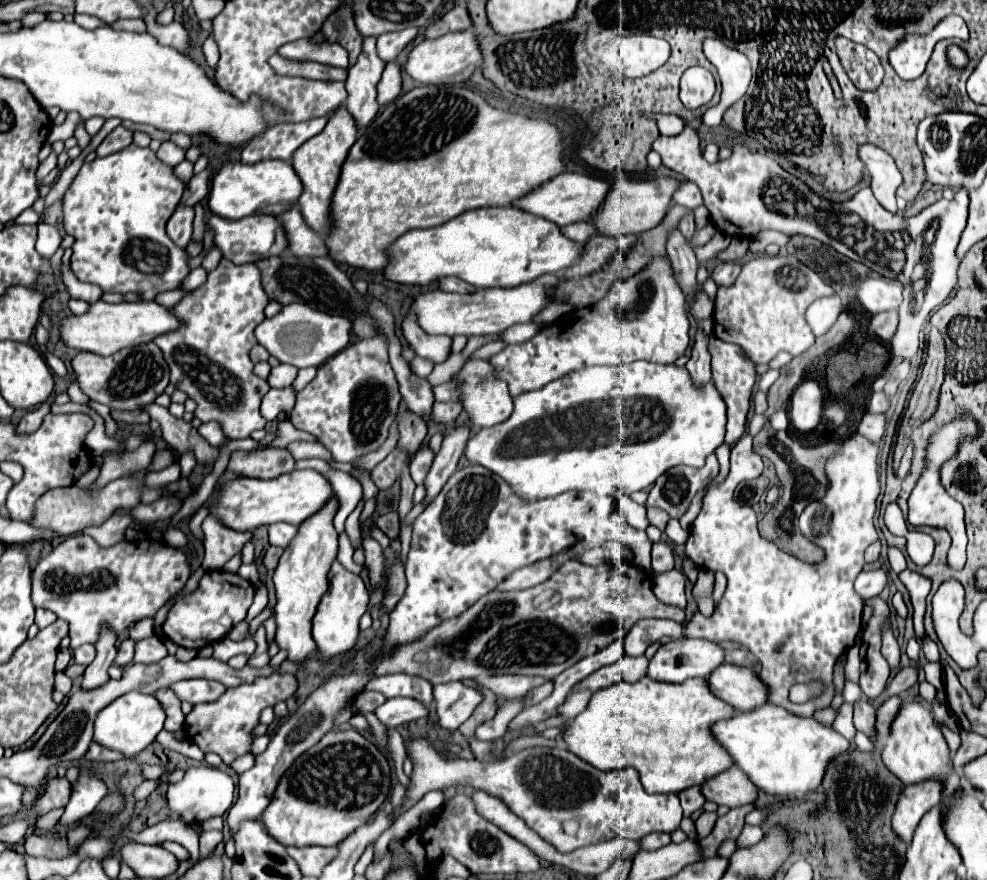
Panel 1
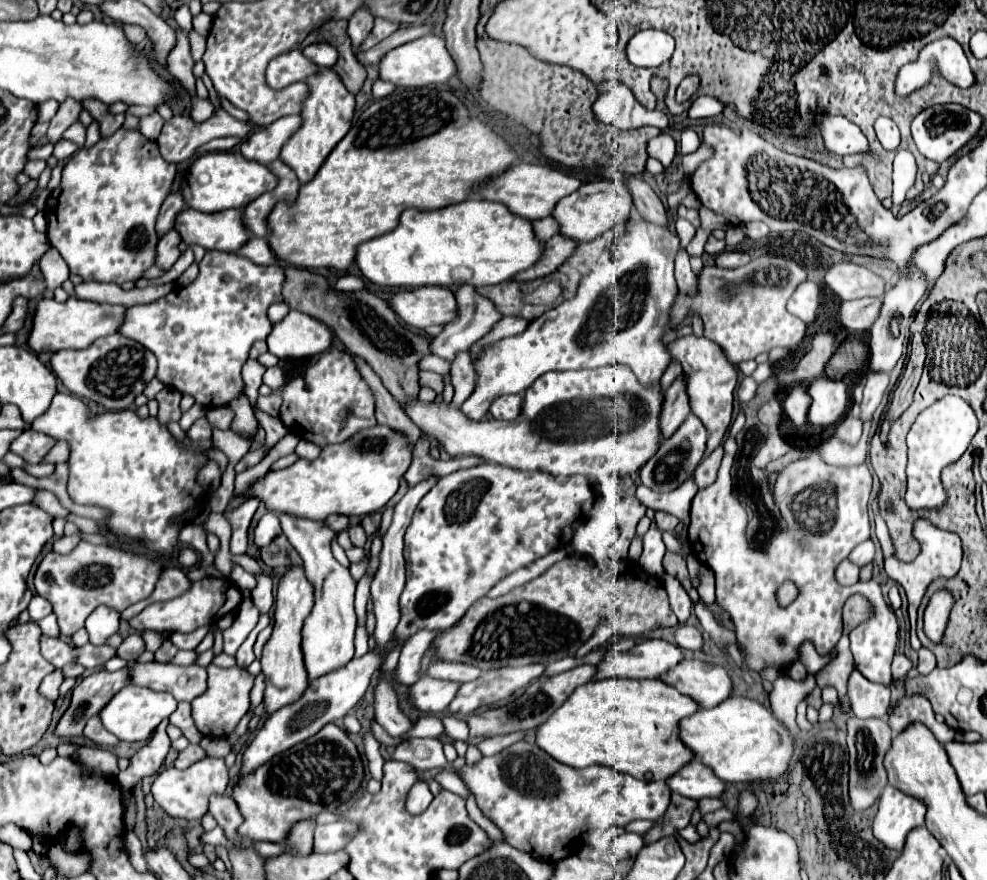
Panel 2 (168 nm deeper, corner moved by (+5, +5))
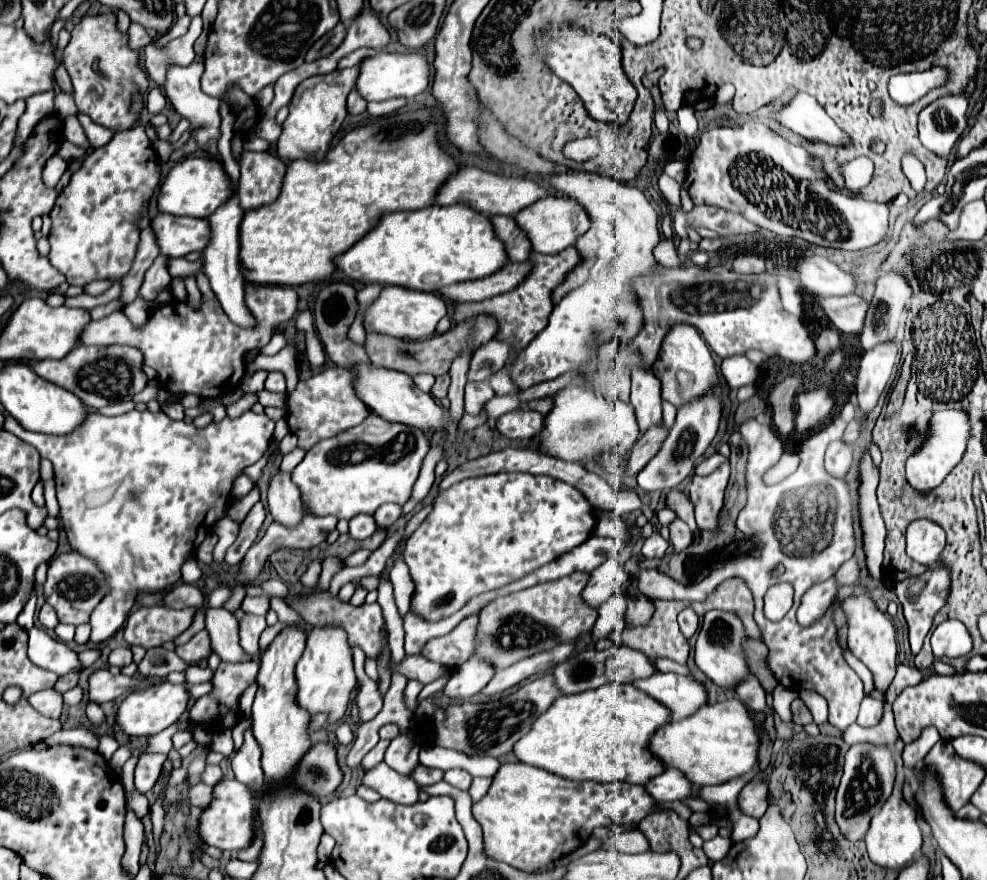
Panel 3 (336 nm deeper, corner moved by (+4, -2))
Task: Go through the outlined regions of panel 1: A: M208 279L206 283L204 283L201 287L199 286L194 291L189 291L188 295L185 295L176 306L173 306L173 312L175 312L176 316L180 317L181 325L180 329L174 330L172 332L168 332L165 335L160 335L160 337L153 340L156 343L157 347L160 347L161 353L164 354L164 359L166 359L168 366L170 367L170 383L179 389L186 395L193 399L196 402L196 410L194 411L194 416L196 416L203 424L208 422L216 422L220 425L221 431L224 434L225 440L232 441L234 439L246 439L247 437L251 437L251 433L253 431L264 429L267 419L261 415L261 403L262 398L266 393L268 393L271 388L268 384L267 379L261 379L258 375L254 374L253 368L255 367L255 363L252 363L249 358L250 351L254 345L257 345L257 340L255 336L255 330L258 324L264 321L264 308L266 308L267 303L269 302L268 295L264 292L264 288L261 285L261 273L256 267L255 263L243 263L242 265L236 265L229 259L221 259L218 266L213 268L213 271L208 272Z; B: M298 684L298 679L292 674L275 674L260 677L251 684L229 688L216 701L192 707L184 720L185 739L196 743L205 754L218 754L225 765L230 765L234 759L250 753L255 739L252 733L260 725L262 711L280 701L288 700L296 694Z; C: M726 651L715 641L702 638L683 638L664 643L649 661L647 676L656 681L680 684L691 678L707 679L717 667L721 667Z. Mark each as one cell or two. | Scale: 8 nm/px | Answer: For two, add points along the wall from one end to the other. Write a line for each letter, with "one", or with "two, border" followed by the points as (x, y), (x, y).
A: one
B: one
C: one

